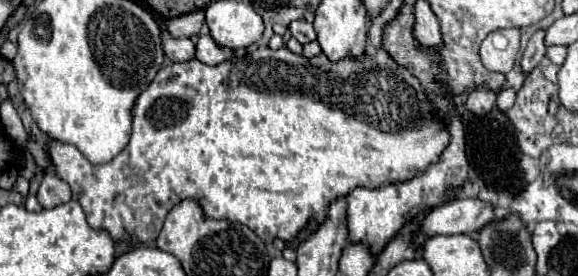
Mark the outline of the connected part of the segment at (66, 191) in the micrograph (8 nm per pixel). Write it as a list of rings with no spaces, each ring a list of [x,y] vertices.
[[[44,172],[38,188],[38,202],[42,204],[42,208],[56,208],[68,200],[70,200],[70,186],[56,174]]]

